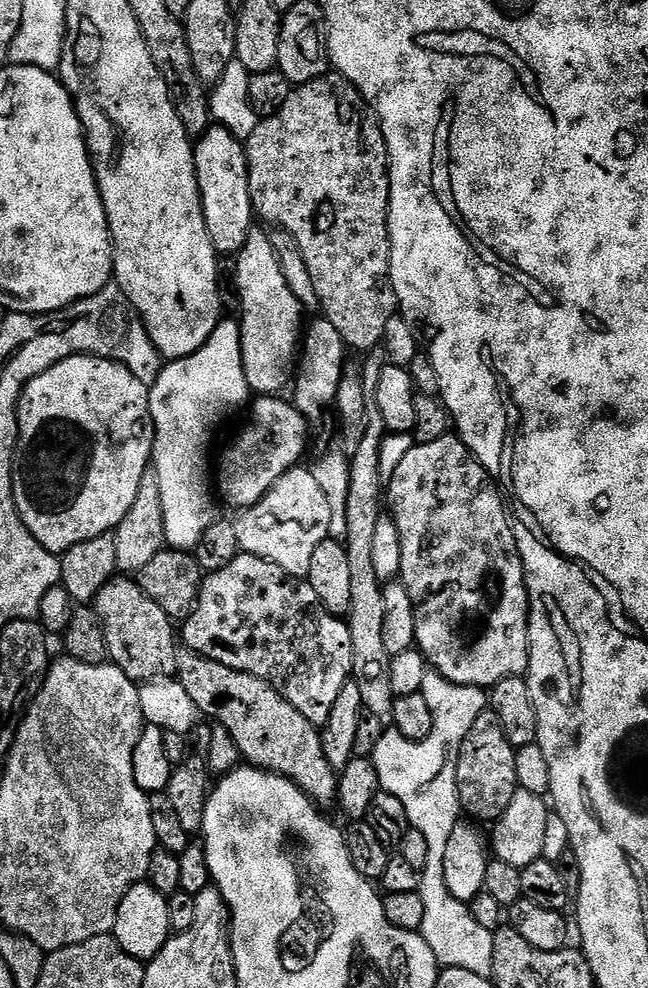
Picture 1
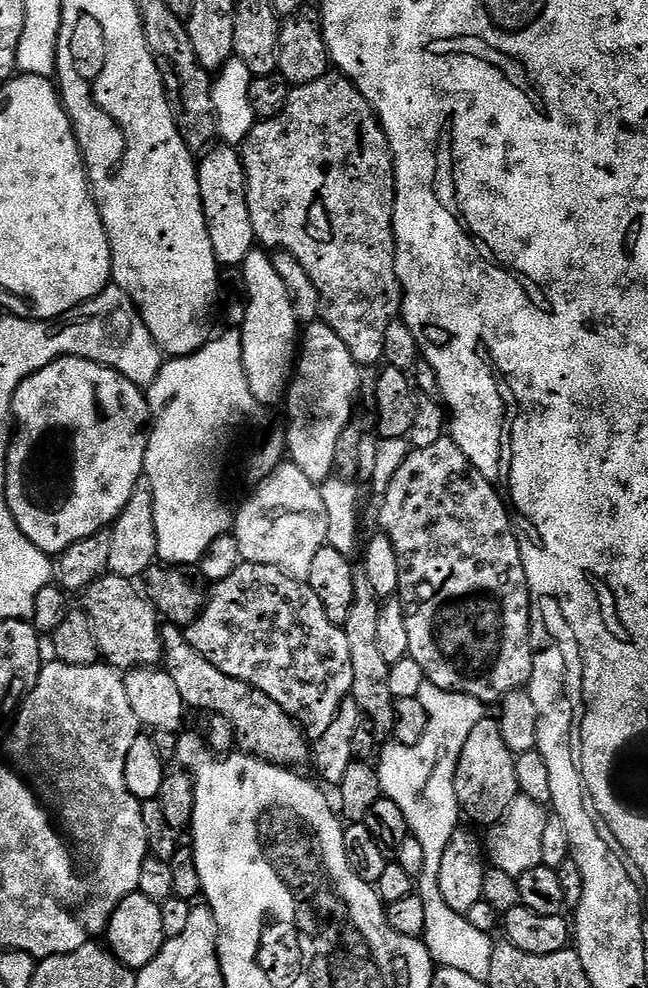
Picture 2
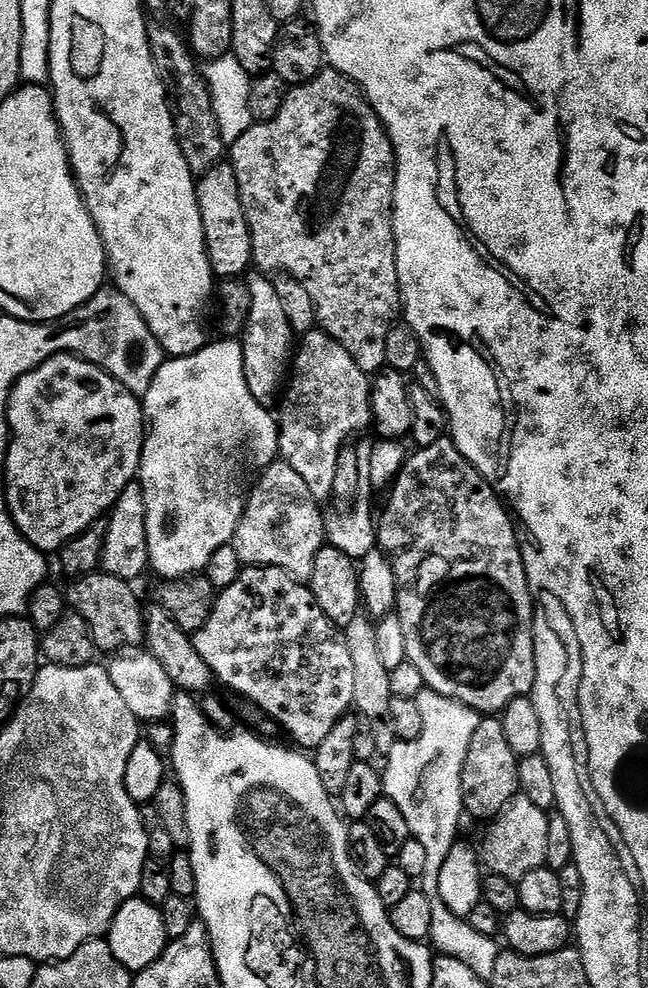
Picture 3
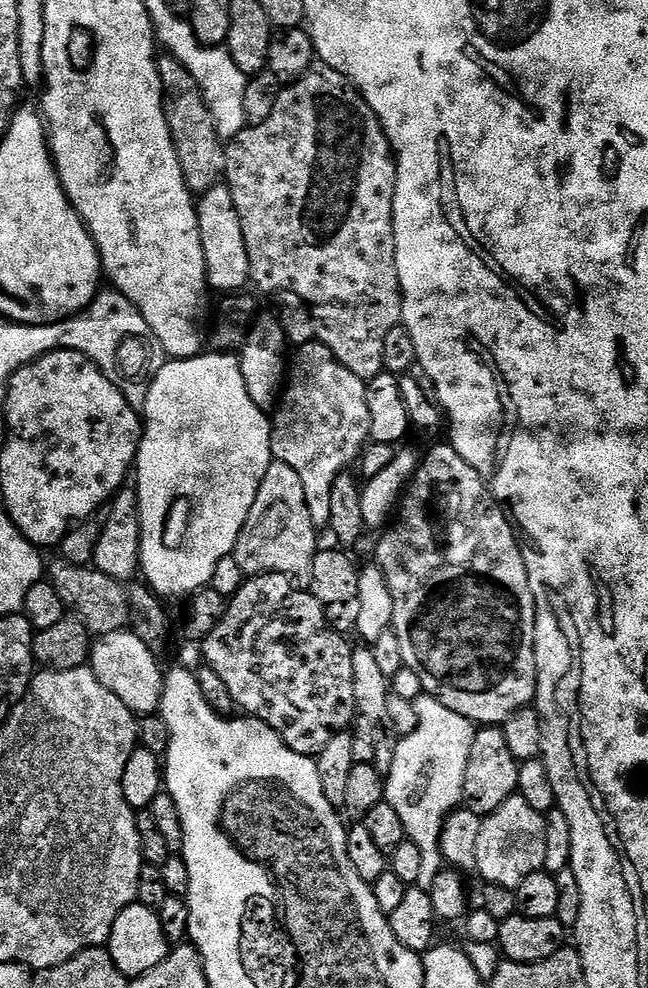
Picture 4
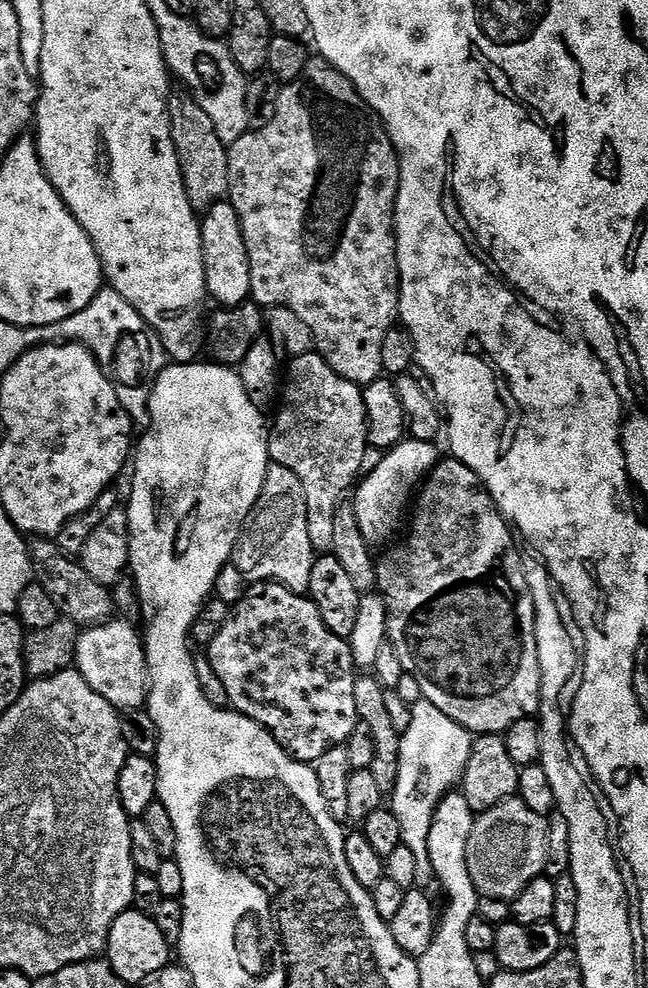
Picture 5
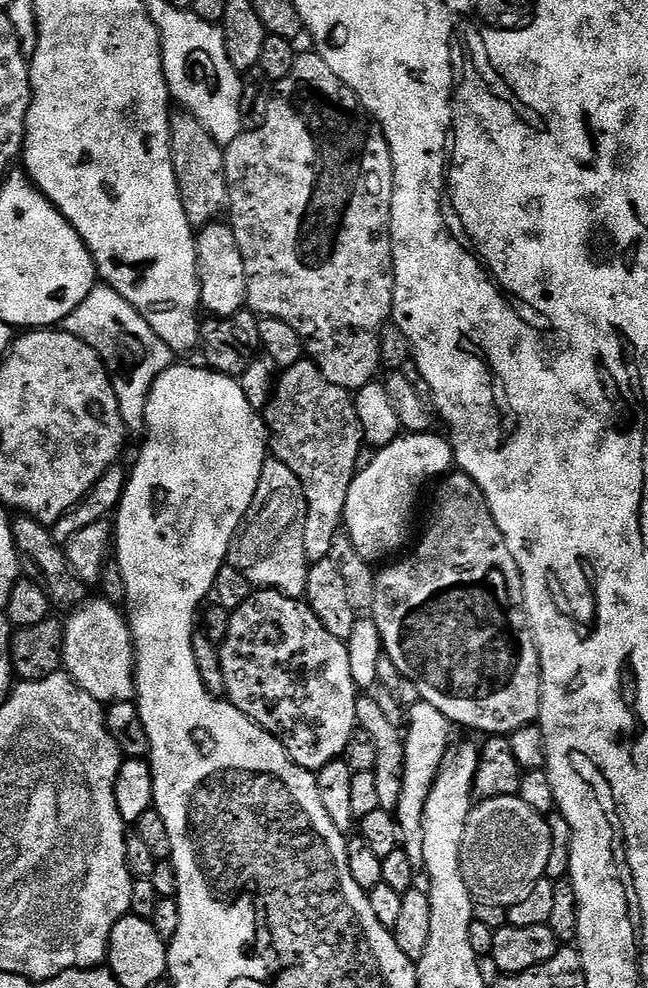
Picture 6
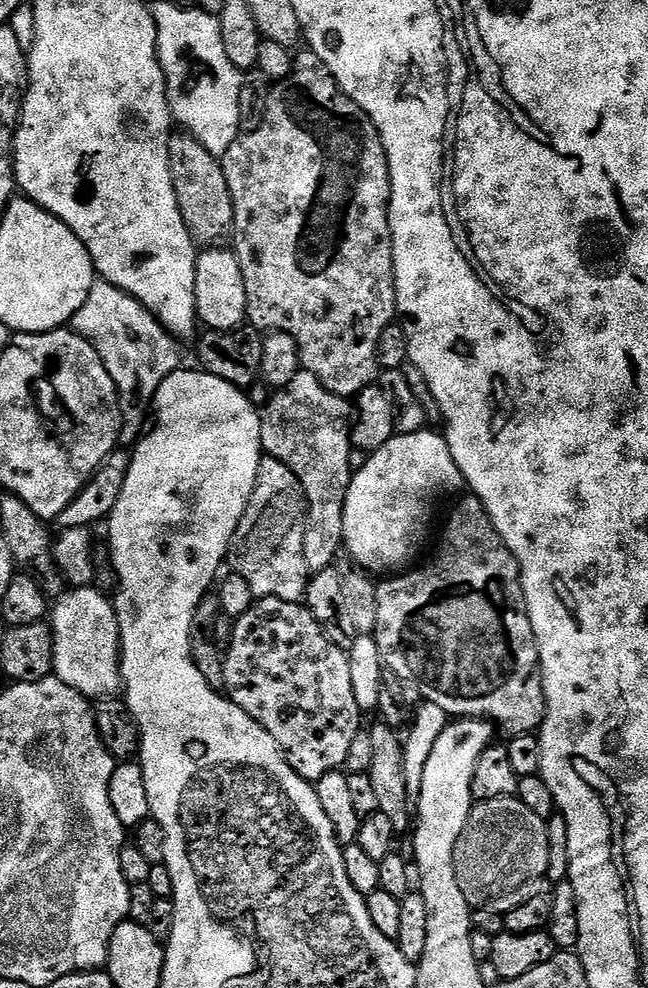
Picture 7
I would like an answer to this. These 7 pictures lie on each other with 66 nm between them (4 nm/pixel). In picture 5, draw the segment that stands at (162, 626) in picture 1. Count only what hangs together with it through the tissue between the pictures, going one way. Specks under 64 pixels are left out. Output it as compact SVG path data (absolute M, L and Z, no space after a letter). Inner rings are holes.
M37 537L29 543L35 581L42 585L54 601L54 606L65 620L74 621L81 629L107 621L115 611L111 589L102 586L90 578L90 574L81 567L79 561L67 557L53 539Z

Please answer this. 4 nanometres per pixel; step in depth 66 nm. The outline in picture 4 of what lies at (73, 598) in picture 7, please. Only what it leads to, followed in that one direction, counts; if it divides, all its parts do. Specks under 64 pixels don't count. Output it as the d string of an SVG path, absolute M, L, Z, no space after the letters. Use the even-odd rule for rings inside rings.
M131 630L112 632L108 636L99 637L93 643L90 653L90 667L98 678L98 682L102 682L102 686L106 686L106 690L110 694L118 694L118 698L122 698L122 702L126 702L126 706L137 717L150 716L160 711L160 699L164 689L164 672L156 660L159 660L157 653L148 648L146 642L142 642L142 638L138 638Z

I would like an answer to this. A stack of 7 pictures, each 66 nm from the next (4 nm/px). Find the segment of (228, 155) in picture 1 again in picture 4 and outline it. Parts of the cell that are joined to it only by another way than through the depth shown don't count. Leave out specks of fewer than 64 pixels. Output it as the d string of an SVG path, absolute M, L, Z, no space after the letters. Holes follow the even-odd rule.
M227 183L215 184L208 192L199 197L196 213L198 214L198 226L202 234L202 250L208 267L209 289L220 291L220 294L236 294L247 289L250 284L250 254L246 252L246 237L242 230L242 218L238 216L238 210L234 204L234 198Z

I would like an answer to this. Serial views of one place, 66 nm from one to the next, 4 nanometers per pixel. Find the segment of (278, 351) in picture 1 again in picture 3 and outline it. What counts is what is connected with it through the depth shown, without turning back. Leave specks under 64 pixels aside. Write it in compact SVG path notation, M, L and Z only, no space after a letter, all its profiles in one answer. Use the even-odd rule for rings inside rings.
M249 275L246 280L250 290L250 318L242 333L244 373L246 386L250 386L250 394L254 394L254 398L263 408L271 409L281 399L290 375L294 333L282 310L282 301L278 298L275 283L267 275L255 275Z

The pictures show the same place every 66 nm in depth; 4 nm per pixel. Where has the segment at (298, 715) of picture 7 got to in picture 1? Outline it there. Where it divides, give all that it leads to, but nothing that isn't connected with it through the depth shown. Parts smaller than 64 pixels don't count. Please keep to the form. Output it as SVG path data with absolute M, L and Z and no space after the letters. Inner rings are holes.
M241 552L234 562L222 566L222 570L203 577L200 594L182 627L182 644L187 651L262 678L278 690L298 714L306 714L311 724L317 726L328 721L330 710L334 710L334 701L338 694L342 694L342 686L352 680L352 643L347 623L322 606L307 579L286 574L282 566L274 566L274 562L248 552Z

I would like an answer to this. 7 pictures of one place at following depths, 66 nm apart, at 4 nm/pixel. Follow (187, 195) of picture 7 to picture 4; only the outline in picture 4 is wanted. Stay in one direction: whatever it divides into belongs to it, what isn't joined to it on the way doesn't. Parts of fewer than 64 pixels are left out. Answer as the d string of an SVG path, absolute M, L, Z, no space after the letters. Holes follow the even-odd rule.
M161 55L156 65L164 87L164 121L174 142L174 150L178 154L178 162L182 166L182 174L186 178L186 186L194 194L208 192L225 179L226 147L221 140L214 118L206 106L206 98L190 70L173 56Z

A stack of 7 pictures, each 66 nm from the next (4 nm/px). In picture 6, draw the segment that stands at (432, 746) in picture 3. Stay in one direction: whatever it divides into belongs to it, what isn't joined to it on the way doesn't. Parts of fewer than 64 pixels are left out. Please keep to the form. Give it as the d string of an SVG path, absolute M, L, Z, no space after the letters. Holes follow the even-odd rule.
M420 706L415 709L414 713L416 713L416 728L420 731L421 736L420 744L424 748L415 748L416 740L410 734L404 736L402 798L398 798L398 806L394 815L396 821L400 823L403 847L413 854L419 854L422 850L422 838L424 837L426 800L430 798L430 790L434 786L436 775L440 773L440 767L444 765L444 757L450 751L450 745L453 743L452 731L454 731L454 728L447 718L433 708ZM435 740L436 748L428 748Z

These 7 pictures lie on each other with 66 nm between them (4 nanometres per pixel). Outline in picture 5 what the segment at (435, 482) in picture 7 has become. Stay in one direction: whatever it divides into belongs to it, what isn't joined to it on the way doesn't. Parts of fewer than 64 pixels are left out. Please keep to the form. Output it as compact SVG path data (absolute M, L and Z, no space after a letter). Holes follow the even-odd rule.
M405 438L399 444L387 449L382 462L378 466L374 466L374 470L359 481L358 487L355 489L357 492L354 503L358 514L358 526L362 530L362 538L366 538L368 545L377 546L376 544L382 543L383 540L391 541L393 539L391 536L395 534L400 519L403 516L405 519L406 509L409 507L414 493L438 463L436 446L430 440Z

